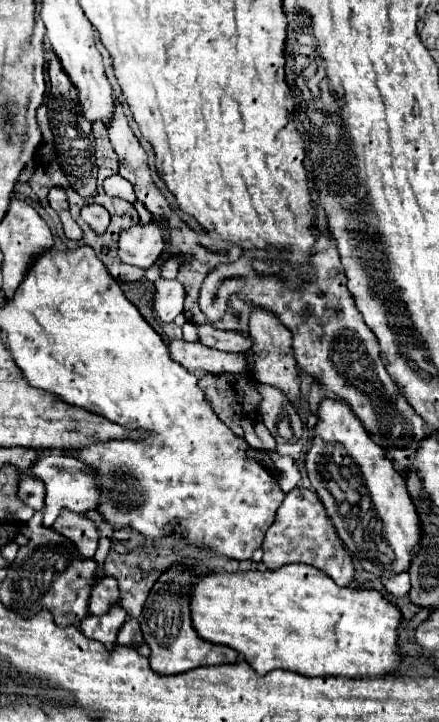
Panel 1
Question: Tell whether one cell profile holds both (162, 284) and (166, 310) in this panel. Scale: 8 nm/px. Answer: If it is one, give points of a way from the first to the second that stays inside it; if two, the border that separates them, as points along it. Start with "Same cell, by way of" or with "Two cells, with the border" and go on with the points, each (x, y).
Same cell, by way of (163, 297)

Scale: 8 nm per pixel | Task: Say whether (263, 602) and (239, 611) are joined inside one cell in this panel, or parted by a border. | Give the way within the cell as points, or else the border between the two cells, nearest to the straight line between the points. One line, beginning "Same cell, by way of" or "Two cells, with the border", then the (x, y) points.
Same cell, by way of (262, 612)

